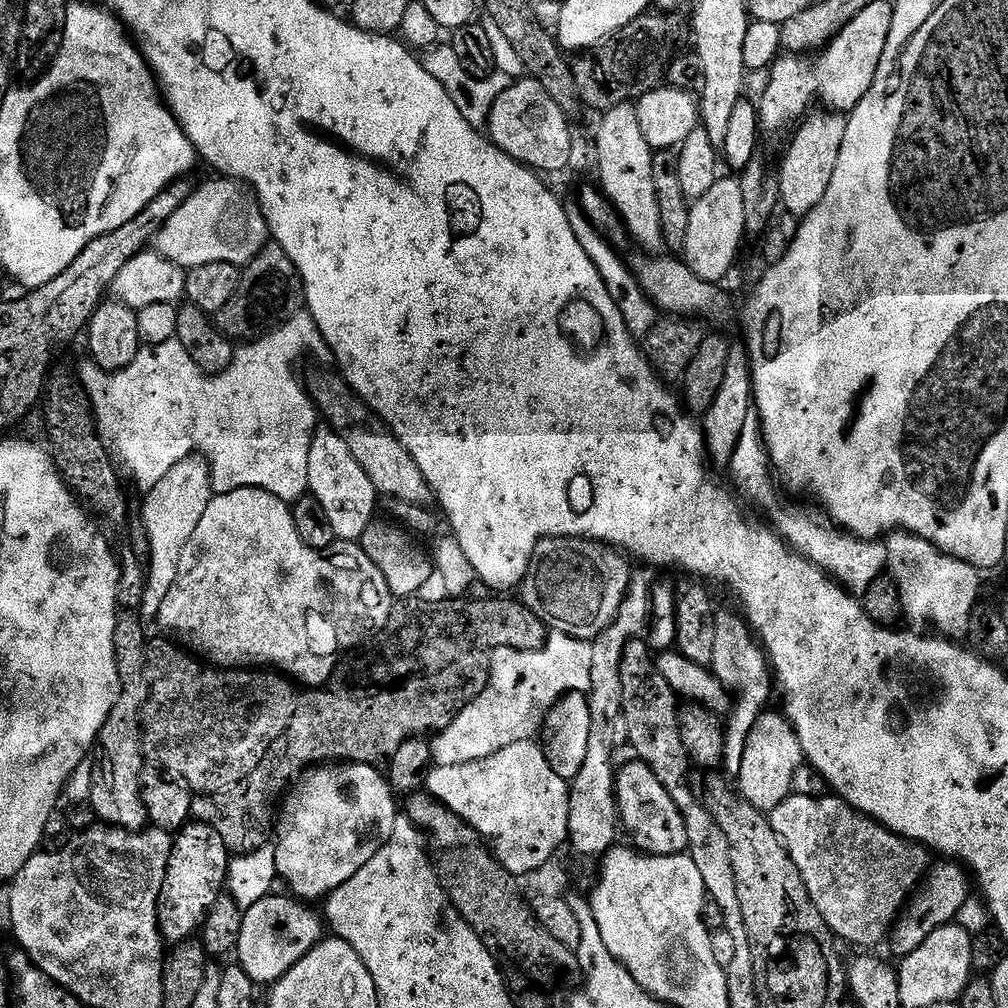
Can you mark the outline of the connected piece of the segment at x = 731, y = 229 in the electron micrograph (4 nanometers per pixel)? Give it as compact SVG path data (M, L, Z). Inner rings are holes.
M718 178L702 198L691 201L690 230L686 230L686 242L682 259L700 280L719 285L736 264L740 243L746 239L746 206L742 206L742 186L739 179Z

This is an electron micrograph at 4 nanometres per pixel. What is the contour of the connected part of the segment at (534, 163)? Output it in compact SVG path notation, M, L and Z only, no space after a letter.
M520 78L494 102L486 132L497 148L524 167L540 174L560 172L572 160L572 132L568 129L568 120L558 102L546 94L539 82Z

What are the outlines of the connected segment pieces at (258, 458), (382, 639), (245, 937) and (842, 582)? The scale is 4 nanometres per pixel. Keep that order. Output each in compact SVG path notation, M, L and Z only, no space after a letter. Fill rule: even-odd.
M301 310L295 312L292 317L283 324L263 333L259 338L244 342L235 349L230 366L225 372L218 376L207 376L202 369L194 366L194 358L190 358L190 354L186 354L186 346L182 346L182 342L171 340L170 342L162 342L161 344L150 344L141 347L140 353L134 358L134 362L130 362L130 366L126 366L120 372L103 372L95 362L87 362L78 370L78 379L87 395L92 402L92 410L96 418L96 431L99 432L101 440L104 441L109 453L122 465L123 471L136 479L136 484L141 490L147 490L158 486L158 482L162 482L162 478L166 478L169 470L174 470L174 466L178 466L178 462L195 457L199 454L208 465L208 472L212 475L212 491L219 494L221 492L229 492L230 490L238 490L239 488L261 488L270 494L274 494L280 500L285 502L295 502L301 500L308 492L308 471L310 470L310 442L313 434L318 431L318 413L316 405L312 402L312 397L308 395L305 385L300 384L300 380L296 377L296 359L300 355L313 356L316 360L329 359L328 343L326 338L322 338L322 330L314 322L314 318L308 311Z
M416 598L411 602L400 602L395 605L388 619L388 624L383 630L377 631L371 637L370 643L367 646L361 647L359 651L351 657L341 659L336 665L336 669L330 674L330 678L325 684L313 687L311 690L299 697L296 701L296 709L294 710L294 718L290 718L290 726L287 730L276 739L273 744L269 744L268 752L262 758L262 762L252 773L247 776L242 782L238 782L233 788L227 792L220 793L219 796L202 796L197 795L192 802L193 821L201 824L209 824L218 834L218 838L222 838L222 842L226 842L229 853L243 854L258 850L259 847L267 845L270 837L274 832L274 821L278 816L277 801L281 799L293 787L294 781L305 770L311 769L313 766L323 765L325 762L351 762L354 764L365 764L371 768L383 769L388 766L392 760L395 751L408 739L412 737L427 737L429 734L439 734L445 732L450 726L450 722L454 722L454 718L463 708L475 700L478 695L478 684L476 688L476 675L483 673L489 667L490 657L497 648L512 648L516 652L525 652L526 650L538 650L543 648L544 641L548 639L549 629L530 611L527 606L519 599L513 598L488 598L492 600L464 600L468 598L449 598L431 604L425 600Z
M269 894L244 912L242 930L238 934L235 959L240 968L250 974L257 986L275 985L308 951L326 936L326 924L311 912L307 903L291 895Z
M755 414L746 418L742 434L738 436L730 472L735 491L745 501L748 499L765 516L761 517L799 556L805 556L811 564L827 572L840 587L847 588L853 594L862 594L870 586L870 582L874 582L874 578L888 572L888 551L883 539L860 540L827 519L819 520L818 517L811 516L806 509L799 508L787 500L789 497L782 491L774 475L772 460L768 456L768 446L764 442L764 431L760 428L760 418ZM832 556L836 556L836 564L832 564Z

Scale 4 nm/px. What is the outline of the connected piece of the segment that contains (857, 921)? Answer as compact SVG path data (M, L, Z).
M792 794L770 813L770 819L774 834L778 834L790 858L794 858L794 866L798 866L802 882L806 882L806 890L818 914L822 914L826 926L830 926L832 935L843 943L845 940L848 944L857 944L860 950L875 949L872 948L875 944L883 945L930 867L929 849L923 844L913 844L903 836L895 836L832 794L821 800Z

